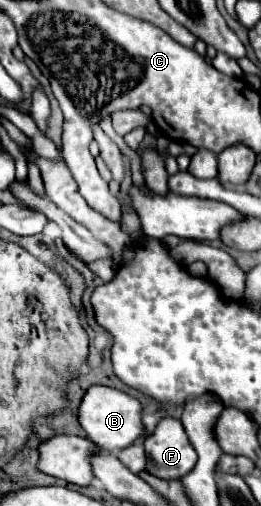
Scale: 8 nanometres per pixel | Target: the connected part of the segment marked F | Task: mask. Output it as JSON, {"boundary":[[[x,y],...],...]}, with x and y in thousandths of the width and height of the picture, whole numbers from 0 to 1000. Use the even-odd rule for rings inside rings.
{"boundary":[[[625,824],[625,832],[609,832],[594,852],[571,864],[556,864],[556,891],[563,891],[563,903],[579,907],[571,935],[625,947],[693,947],[709,943],[709,935],[724,935],[755,919],[755,895],[724,875],[701,836],[663,824]]]}

